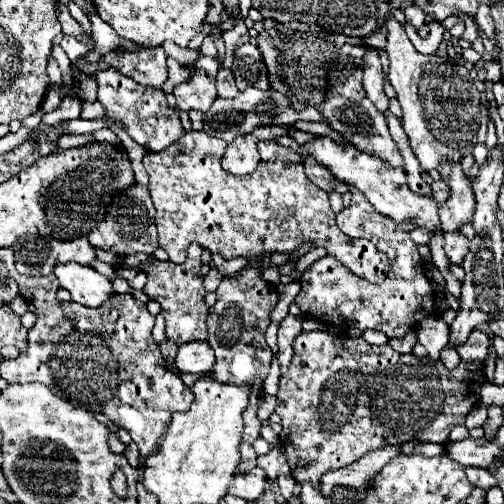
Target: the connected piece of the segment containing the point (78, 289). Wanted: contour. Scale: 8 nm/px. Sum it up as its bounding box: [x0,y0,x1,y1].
[54,263,114,307]

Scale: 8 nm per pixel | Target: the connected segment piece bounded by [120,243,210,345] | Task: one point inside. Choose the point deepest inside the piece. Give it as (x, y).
(178, 288)

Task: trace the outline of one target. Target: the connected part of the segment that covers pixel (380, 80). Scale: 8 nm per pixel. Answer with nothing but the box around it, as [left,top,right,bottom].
[364,49,390,111]

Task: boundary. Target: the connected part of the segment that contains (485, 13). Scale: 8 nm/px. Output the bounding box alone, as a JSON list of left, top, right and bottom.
[476,4,496,45]

